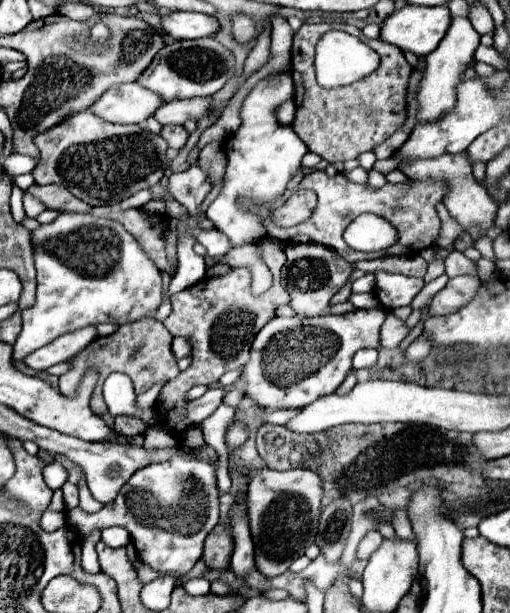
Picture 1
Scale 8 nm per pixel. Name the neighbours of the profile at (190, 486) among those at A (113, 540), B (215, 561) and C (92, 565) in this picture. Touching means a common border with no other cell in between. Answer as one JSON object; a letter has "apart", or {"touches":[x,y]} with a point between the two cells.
{"A":{"touches":[121,527]},"B":{"touches":[205,540]},"C":{"touches":[91,532]}}

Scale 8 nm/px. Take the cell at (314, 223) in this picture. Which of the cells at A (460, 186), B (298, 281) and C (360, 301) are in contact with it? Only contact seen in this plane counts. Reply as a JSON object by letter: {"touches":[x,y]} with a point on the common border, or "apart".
{"A":{"touches":[434,180]},"B":{"touches":[323,245]},"C":"apart"}

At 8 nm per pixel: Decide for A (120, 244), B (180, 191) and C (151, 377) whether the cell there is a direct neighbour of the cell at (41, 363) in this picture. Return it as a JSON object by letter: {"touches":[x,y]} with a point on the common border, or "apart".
{"A":{"touches":[58,337]},"B":"apart","C":{"touches":[83,348]}}

